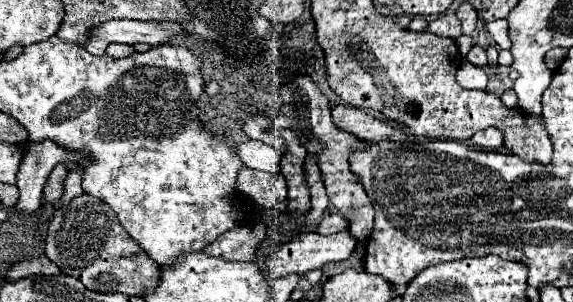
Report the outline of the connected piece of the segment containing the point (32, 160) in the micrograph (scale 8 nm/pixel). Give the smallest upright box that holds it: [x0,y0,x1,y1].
[16,140,68,212]

